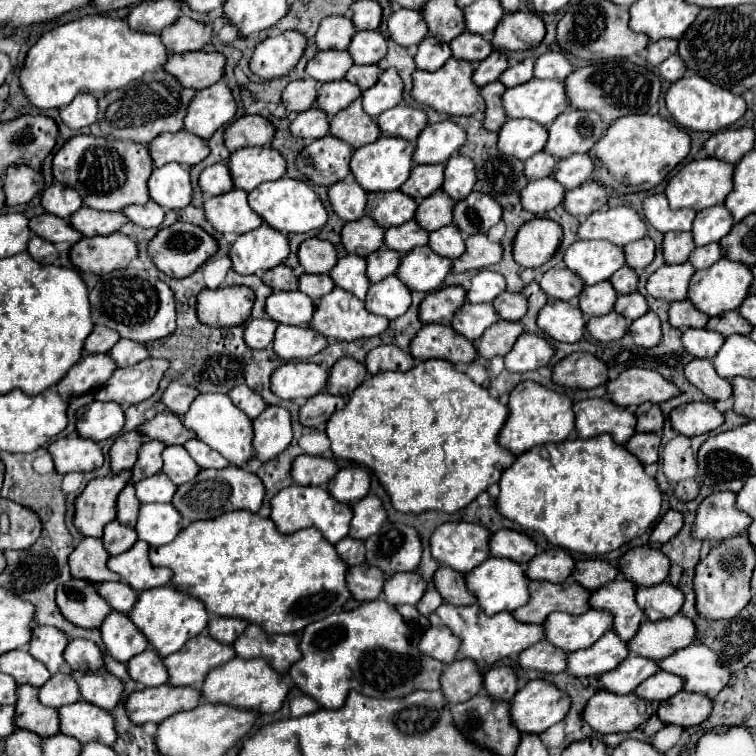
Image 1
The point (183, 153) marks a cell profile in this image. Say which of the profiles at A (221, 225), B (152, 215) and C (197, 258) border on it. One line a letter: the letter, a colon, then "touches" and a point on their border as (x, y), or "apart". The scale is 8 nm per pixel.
A: apart
B: apart
C: apart

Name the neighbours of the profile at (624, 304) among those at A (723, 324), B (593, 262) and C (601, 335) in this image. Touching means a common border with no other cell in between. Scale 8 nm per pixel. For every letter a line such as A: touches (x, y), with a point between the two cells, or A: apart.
A: apart
B: apart
C: touches (621, 316)

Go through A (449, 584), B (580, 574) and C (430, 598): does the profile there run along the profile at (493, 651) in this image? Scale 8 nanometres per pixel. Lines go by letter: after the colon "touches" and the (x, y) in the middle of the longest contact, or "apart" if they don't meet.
A: touches (458, 605)
B: apart
C: touches (434, 610)

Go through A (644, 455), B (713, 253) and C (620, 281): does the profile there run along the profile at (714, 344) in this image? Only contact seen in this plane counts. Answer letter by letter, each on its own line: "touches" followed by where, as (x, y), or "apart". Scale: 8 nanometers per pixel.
A: apart
B: apart
C: apart

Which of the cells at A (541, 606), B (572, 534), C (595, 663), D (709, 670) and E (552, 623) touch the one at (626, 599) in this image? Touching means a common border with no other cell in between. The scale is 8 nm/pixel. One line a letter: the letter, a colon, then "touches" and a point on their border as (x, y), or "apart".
A: touches (587, 600)
B: apart
C: touches (618, 637)
D: apart
E: touches (605, 612)

